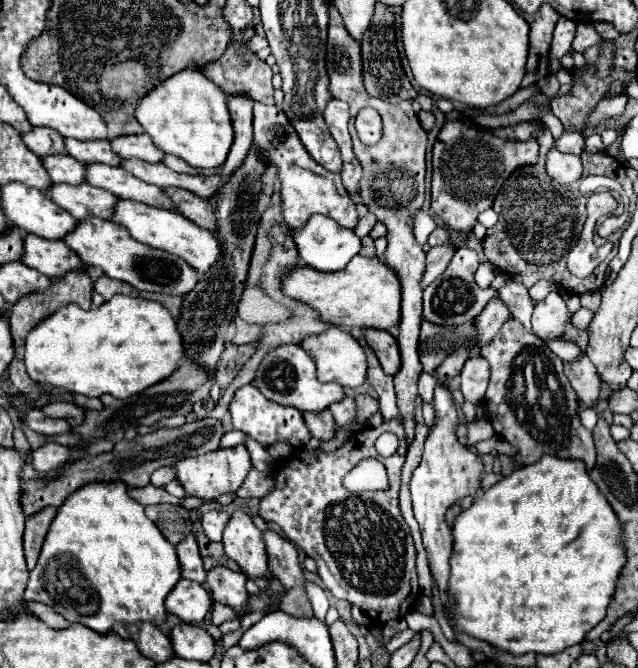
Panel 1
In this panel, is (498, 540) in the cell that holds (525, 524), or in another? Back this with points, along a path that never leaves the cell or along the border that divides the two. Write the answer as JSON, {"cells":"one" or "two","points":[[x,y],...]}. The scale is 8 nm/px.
{"cells":"one","points":[[511,531]]}

